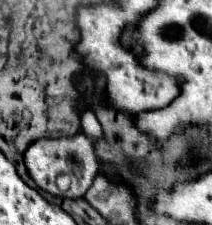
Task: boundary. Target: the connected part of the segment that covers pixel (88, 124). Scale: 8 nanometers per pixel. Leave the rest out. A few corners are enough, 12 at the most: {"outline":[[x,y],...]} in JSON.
{"outline":[[94,111],[82,113],[82,131],[88,137],[102,135]]}

